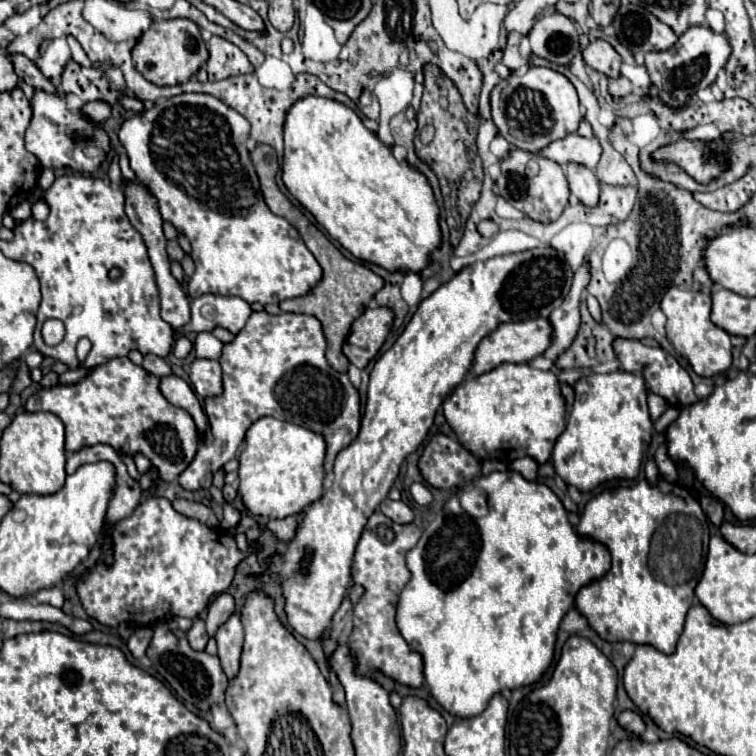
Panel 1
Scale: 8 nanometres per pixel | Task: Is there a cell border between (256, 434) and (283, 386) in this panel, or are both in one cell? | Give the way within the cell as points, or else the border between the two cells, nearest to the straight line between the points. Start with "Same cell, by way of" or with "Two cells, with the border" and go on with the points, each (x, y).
Two cells, with the border (237, 457), (241, 447), (243, 447), (247, 429), (261, 417), (271, 416), (281, 421), (302, 425), (306, 428)

